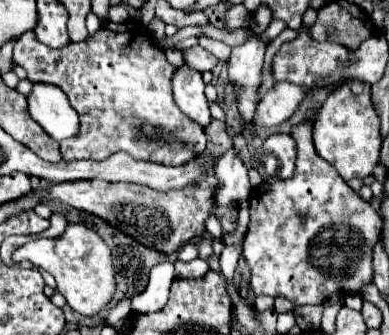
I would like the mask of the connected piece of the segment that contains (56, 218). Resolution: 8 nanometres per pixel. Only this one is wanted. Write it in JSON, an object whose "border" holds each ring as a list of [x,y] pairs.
{"border":[[[54,213],[52,217],[50,217],[50,227],[48,227],[48,229],[46,229],[46,231],[44,231],[40,237],[60,237],[60,235],[66,231],[66,227],[68,227],[68,221],[66,221],[66,217],[64,217],[64,215]]]}

